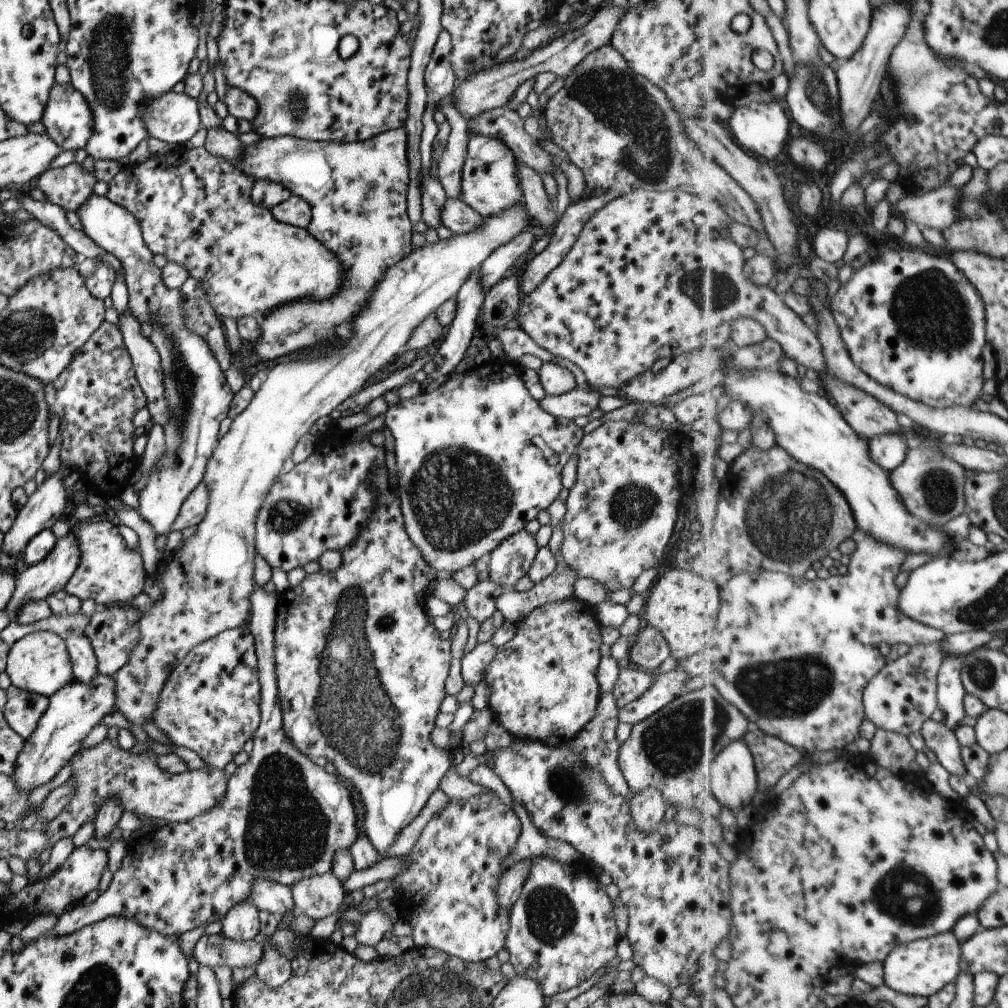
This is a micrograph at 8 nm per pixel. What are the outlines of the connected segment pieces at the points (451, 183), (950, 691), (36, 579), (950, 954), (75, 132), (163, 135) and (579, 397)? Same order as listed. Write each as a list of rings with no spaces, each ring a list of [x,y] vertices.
[[[455,95],[437,99],[437,108],[450,126],[445,149],[437,162],[437,179],[446,197],[459,199],[460,171],[466,158],[468,129],[466,119],[455,108]]]
[[[959,654],[946,656],[946,662],[943,663],[938,676],[939,709],[944,713],[942,722],[955,731],[966,715],[964,700],[967,692],[962,681],[963,660],[961,658],[963,656]]]
[[[68,533],[56,540],[53,549],[40,562],[27,565],[23,572],[15,576],[14,592],[4,611],[9,615],[10,621],[15,621],[16,612],[28,601],[45,600],[47,596],[54,595],[59,590],[64,590],[65,584],[71,579],[78,568],[80,551],[78,541],[73,533]]]
[[[954,931],[899,945],[883,962],[885,985],[901,994],[929,998],[947,984],[956,982],[961,972],[962,956],[962,942]]]
[[[55,83],[51,86],[45,108],[43,109],[43,116],[41,116],[41,124],[44,126],[47,138],[53,140],[62,151],[76,152],[79,149],[84,149],[89,136],[93,134],[91,108],[87,106],[83,96],[70,83]]]
[[[167,92],[160,98],[149,100],[139,106],[143,126],[149,138],[156,138],[171,144],[188,144],[189,139],[201,128],[198,116],[198,104],[184,93]]]
[[[574,387],[559,395],[546,395],[538,404],[545,413],[571,421],[578,416],[588,417],[591,411],[598,408],[600,396],[594,390],[589,392]]]

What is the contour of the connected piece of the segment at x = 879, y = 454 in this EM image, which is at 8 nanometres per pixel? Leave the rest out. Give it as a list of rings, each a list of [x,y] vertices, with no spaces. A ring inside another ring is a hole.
[[[885,434],[870,440],[871,456],[874,457],[875,464],[893,472],[905,462],[911,447],[908,441],[909,438],[905,438],[903,434]]]

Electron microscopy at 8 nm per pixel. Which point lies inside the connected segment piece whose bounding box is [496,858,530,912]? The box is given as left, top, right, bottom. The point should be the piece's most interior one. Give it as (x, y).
(508, 889)

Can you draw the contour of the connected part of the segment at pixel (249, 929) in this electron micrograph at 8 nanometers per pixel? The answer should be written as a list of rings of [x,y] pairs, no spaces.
[[[250,900],[236,903],[220,921],[222,928],[219,933],[233,941],[254,940],[260,931],[258,912]]]

